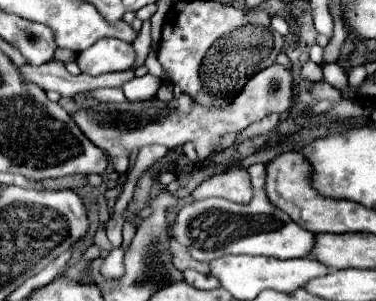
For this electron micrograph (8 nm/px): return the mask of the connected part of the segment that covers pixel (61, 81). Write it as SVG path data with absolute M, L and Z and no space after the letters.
M51 60L41 66L23 66L19 68L21 76L25 80L35 82L43 90L55 90L61 96L75 96L77 92L85 90L97 90L97 88L121 88L127 80L133 80L135 74L133 70L125 72L113 72L113 74L99 74L99 76L89 76L89 74L79 74L73 76L65 70L65 66L57 60Z

